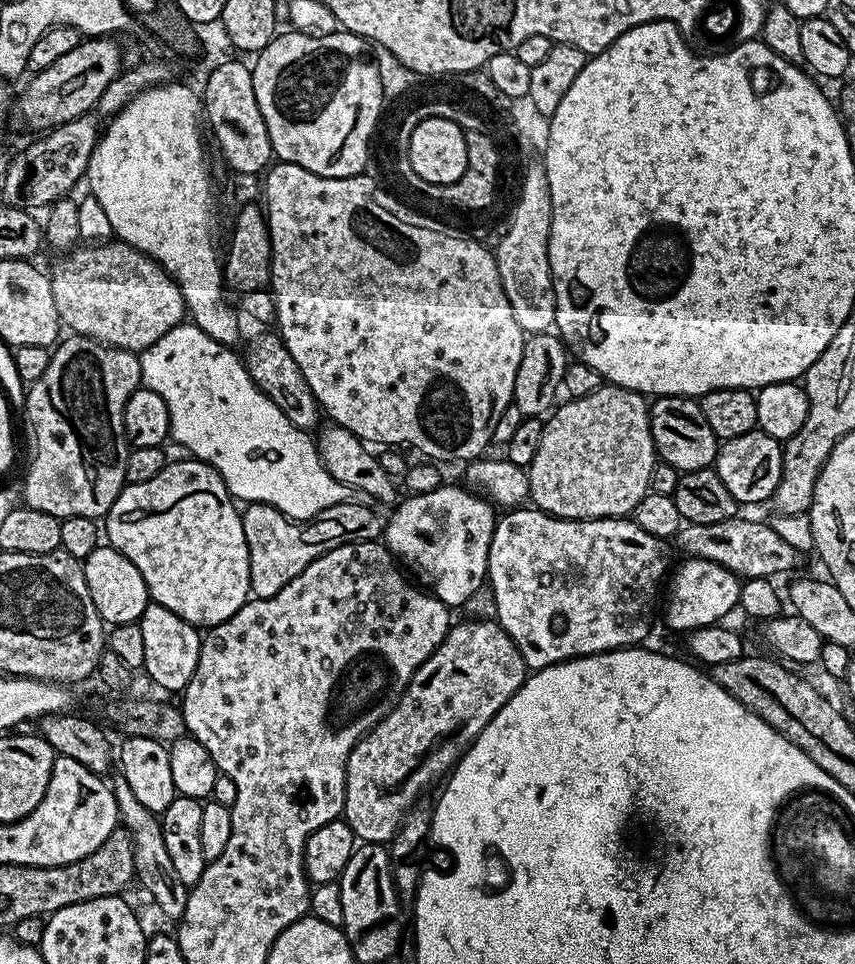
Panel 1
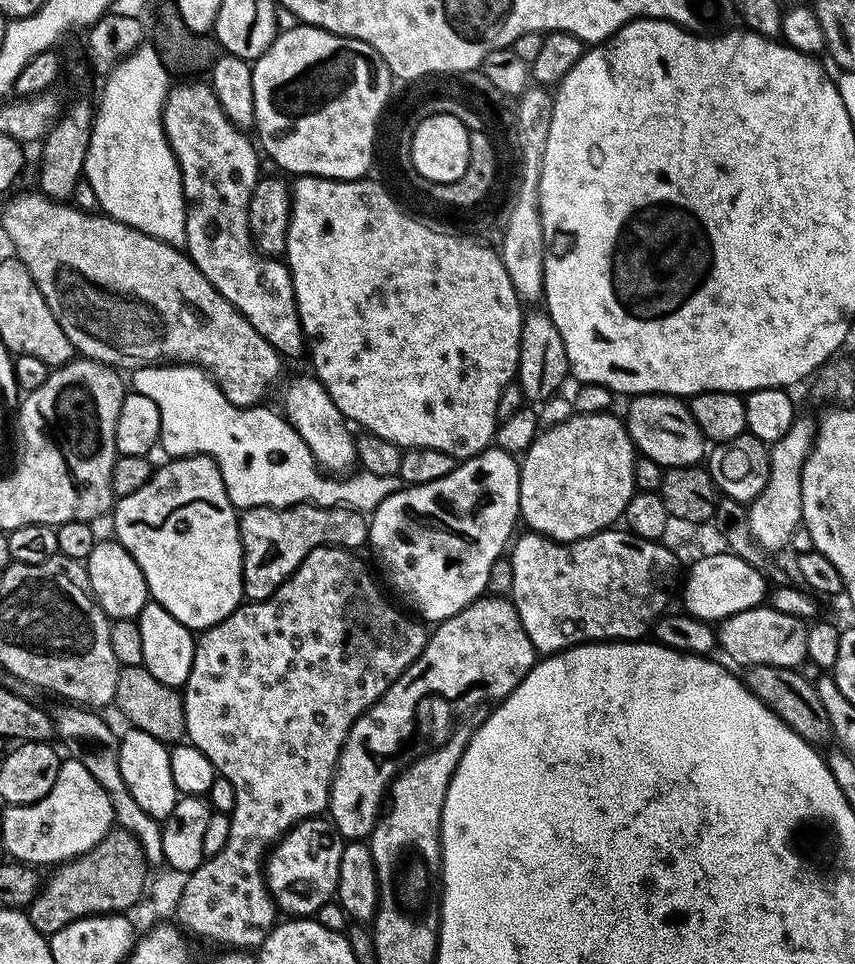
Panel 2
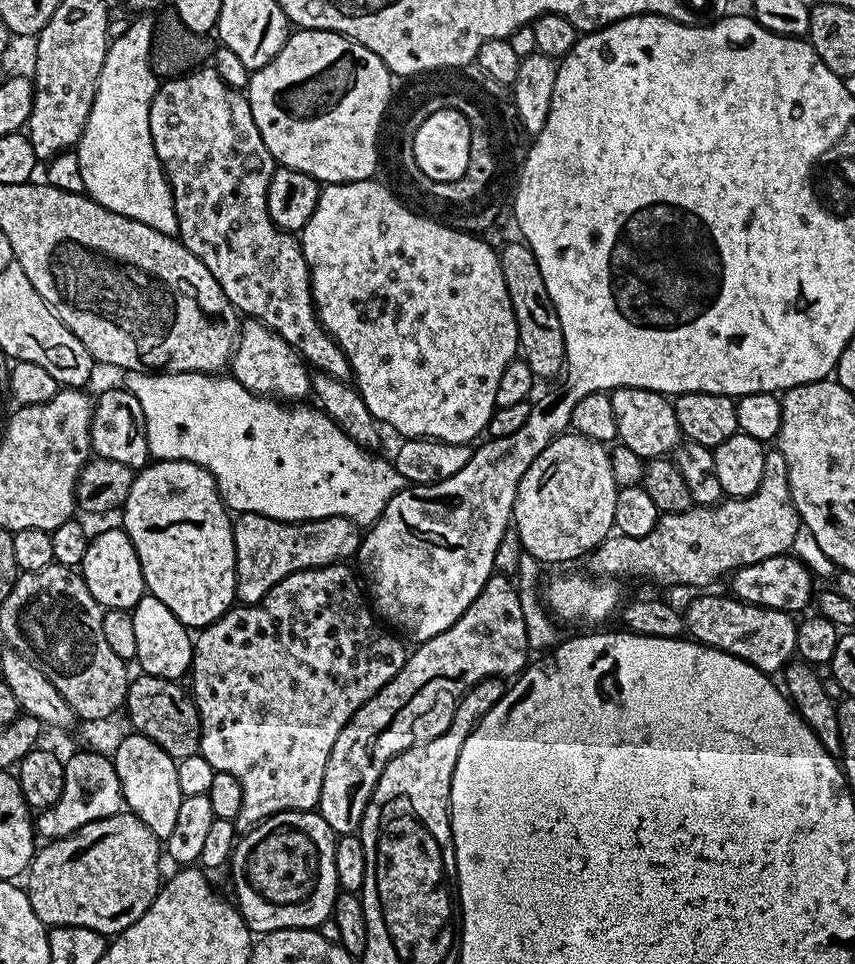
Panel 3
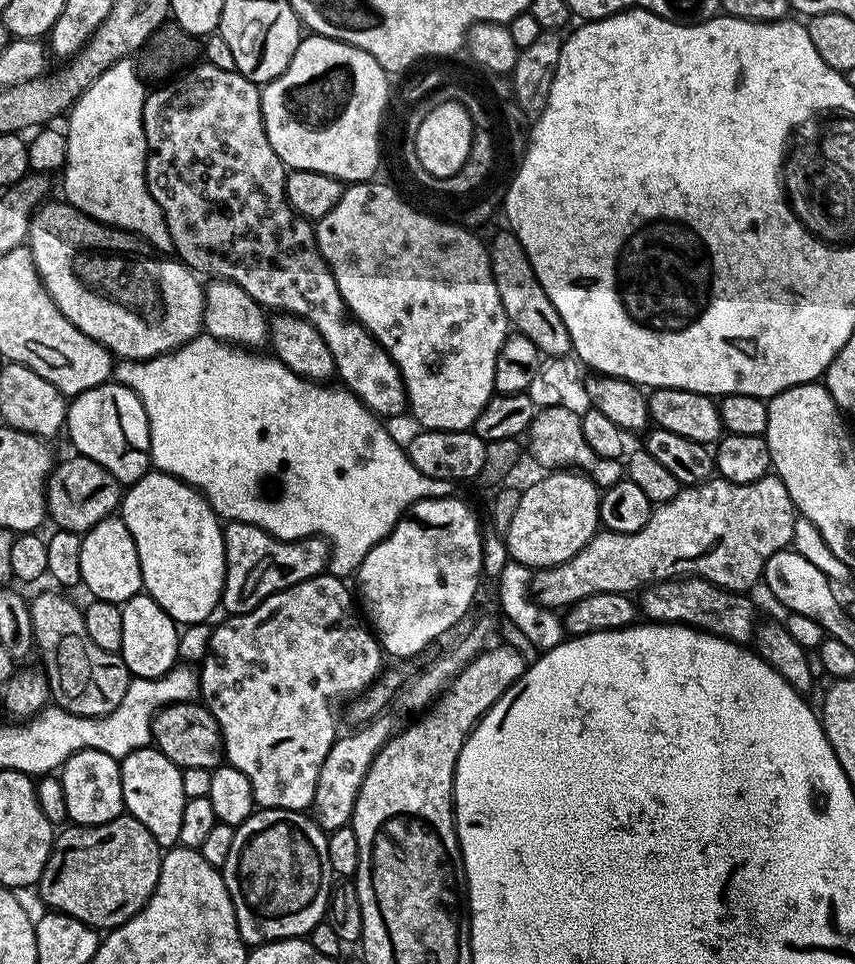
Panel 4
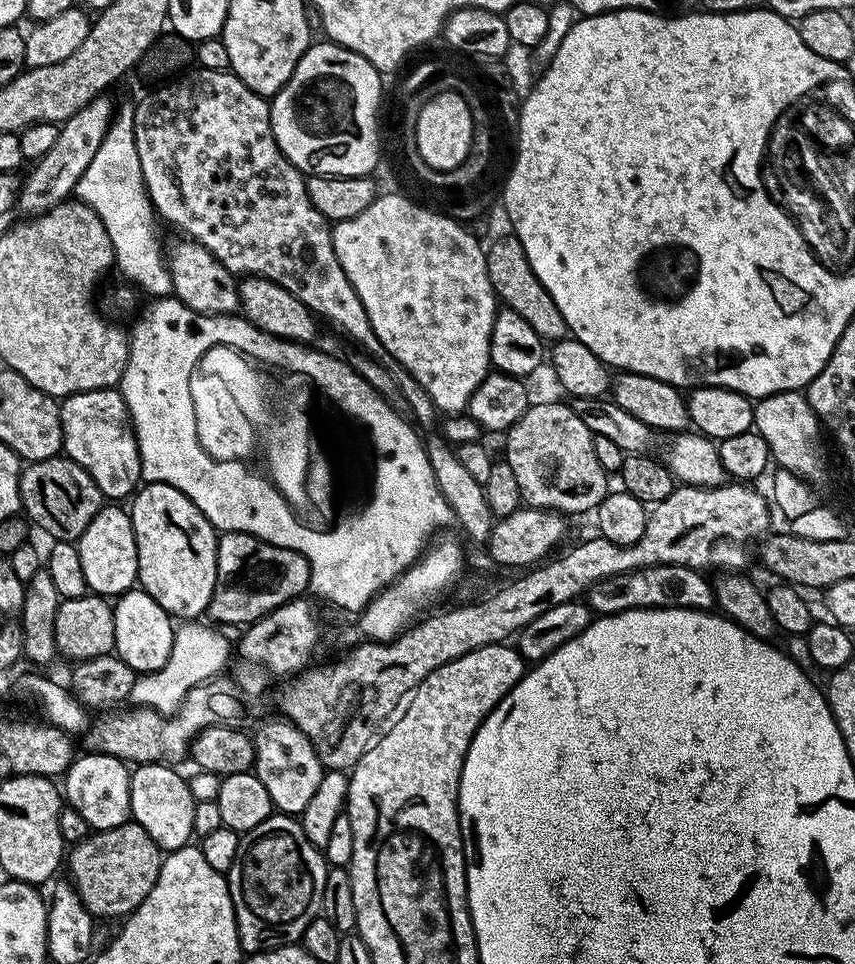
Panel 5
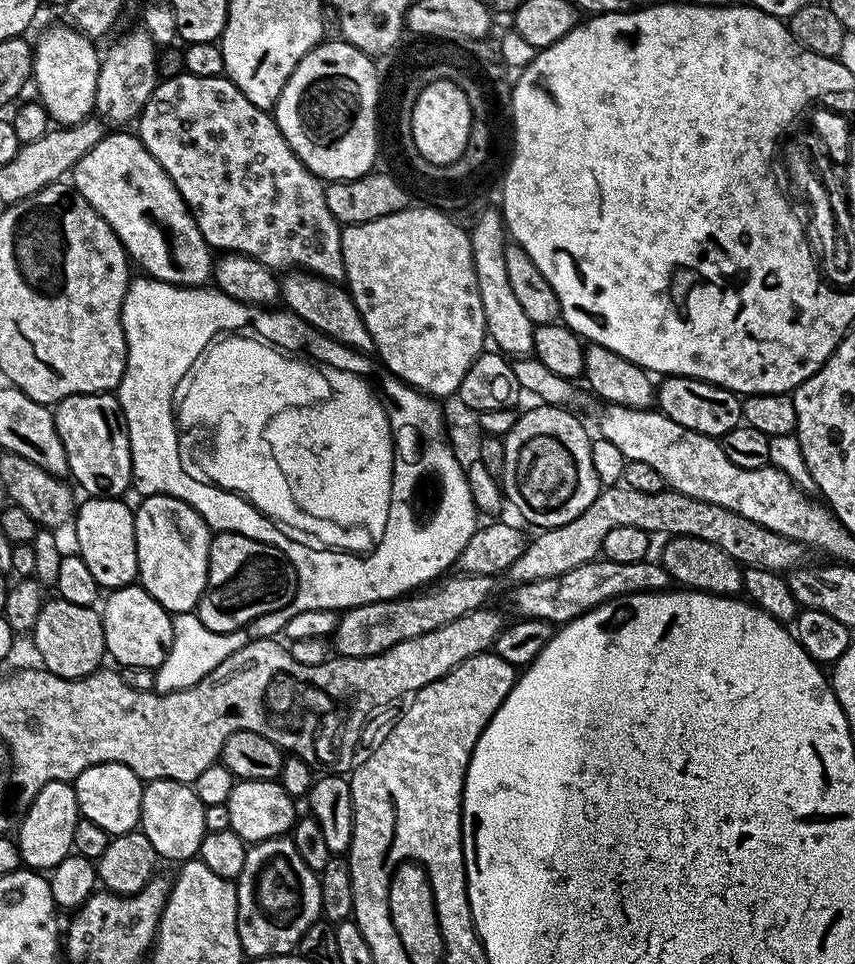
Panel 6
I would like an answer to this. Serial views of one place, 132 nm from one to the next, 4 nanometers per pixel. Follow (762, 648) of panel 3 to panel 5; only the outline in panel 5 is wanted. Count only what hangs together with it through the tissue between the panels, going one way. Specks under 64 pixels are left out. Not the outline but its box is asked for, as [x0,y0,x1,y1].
[586,564,714,616]

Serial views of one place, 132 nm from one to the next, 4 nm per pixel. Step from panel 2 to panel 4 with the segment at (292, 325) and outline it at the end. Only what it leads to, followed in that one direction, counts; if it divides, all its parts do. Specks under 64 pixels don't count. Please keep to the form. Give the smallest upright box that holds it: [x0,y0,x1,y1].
[144,62,408,417]

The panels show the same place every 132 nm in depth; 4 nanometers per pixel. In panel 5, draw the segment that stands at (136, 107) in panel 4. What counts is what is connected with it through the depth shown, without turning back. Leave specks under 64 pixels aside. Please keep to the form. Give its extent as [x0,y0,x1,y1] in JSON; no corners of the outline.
[75,107,173,298]

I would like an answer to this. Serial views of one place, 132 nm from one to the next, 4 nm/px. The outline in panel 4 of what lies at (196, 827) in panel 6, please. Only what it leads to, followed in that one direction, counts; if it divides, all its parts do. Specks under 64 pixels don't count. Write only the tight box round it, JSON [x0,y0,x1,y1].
[120,746,185,850]

